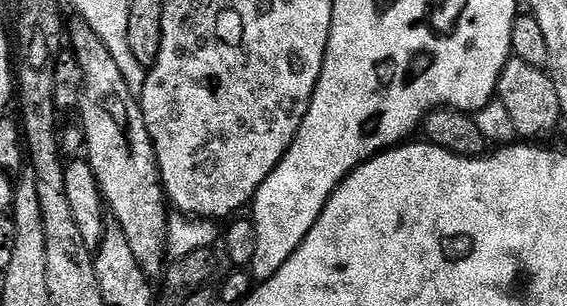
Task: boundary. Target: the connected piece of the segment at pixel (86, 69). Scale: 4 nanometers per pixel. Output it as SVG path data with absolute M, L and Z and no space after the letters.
M75 17L72 20L72 23L71 20L69 23L69 49L77 57L77 65L83 78L81 101L77 108L77 116L79 115L77 123L83 132L85 158L97 177L97 185L103 194L106 210L110 218L117 225L121 225L129 241L129 249L133 249L133 257L137 257L137 265L141 265L141 269L149 277L162 276L169 259L167 253L169 200L163 190L163 179L159 176L155 146L149 137L143 111L139 108L136 92L131 91L125 77L121 77L121 68L117 65L117 61L113 61L113 53L105 49L105 41L101 41L101 37L97 37L97 33L93 33L93 29L83 19Z

